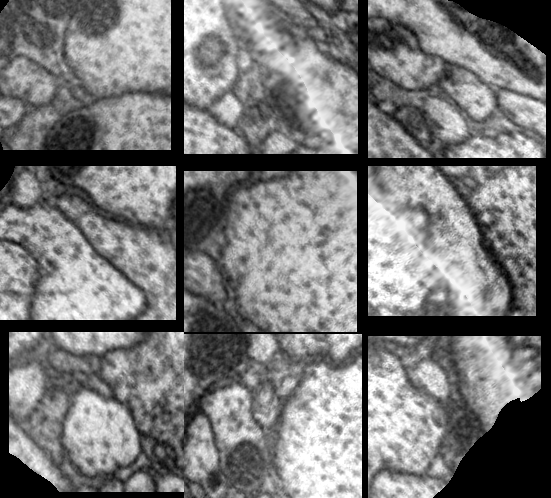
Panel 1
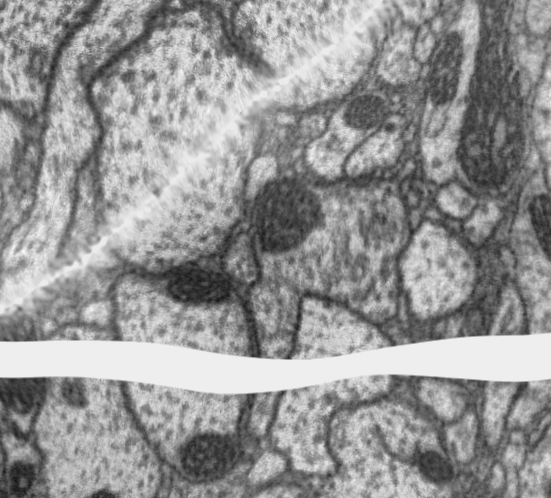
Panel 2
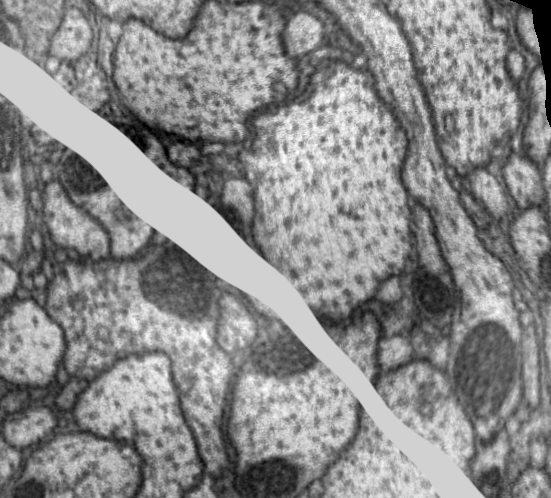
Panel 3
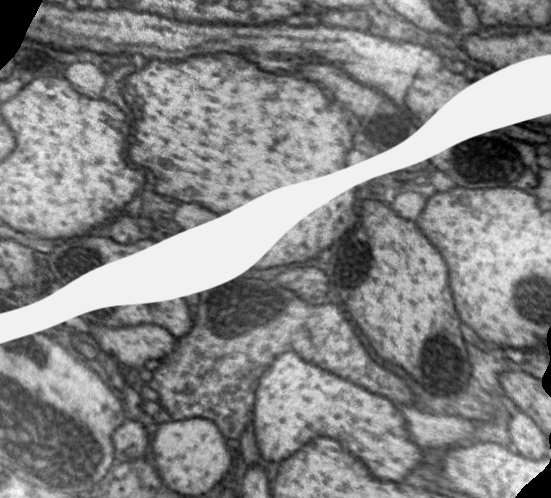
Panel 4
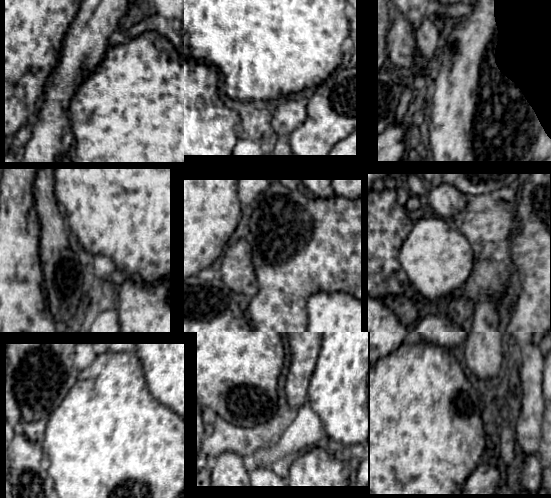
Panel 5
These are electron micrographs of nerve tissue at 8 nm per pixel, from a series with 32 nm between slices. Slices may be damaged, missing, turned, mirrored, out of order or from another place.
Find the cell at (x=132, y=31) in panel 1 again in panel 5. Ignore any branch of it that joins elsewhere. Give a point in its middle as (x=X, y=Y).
(x=118, y=459)

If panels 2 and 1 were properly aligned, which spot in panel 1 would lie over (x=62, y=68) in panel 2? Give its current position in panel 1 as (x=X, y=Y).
(x=454, y=202)

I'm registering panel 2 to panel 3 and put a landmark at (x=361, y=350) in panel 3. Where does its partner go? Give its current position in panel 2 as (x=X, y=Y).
(x=130, y=301)

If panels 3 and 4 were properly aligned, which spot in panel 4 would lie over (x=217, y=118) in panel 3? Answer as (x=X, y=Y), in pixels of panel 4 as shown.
(x=108, y=180)

